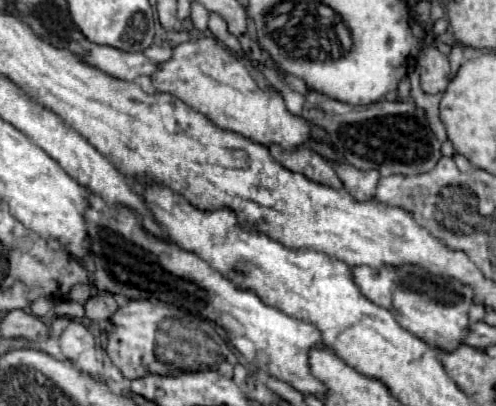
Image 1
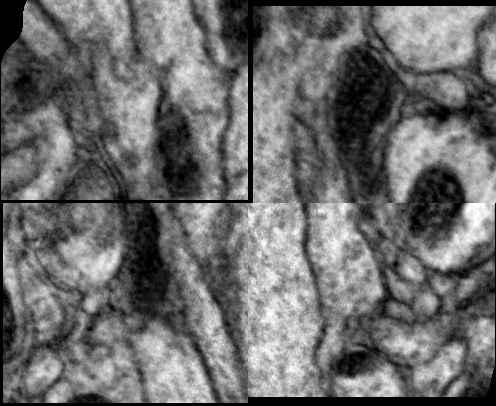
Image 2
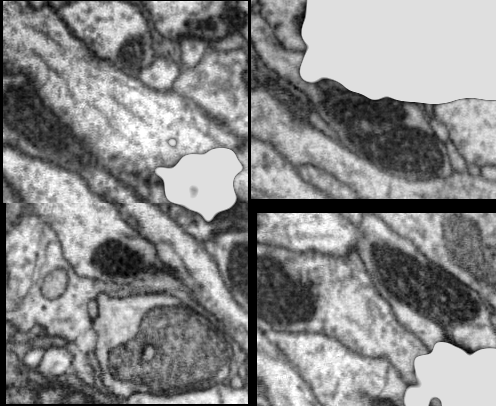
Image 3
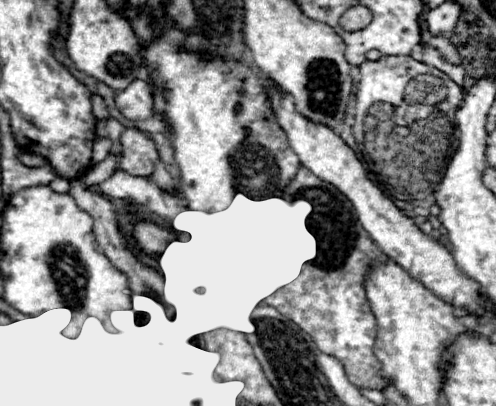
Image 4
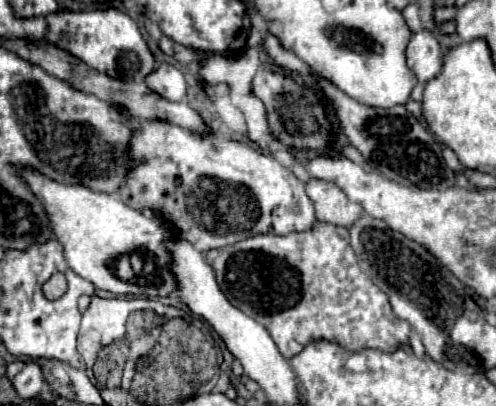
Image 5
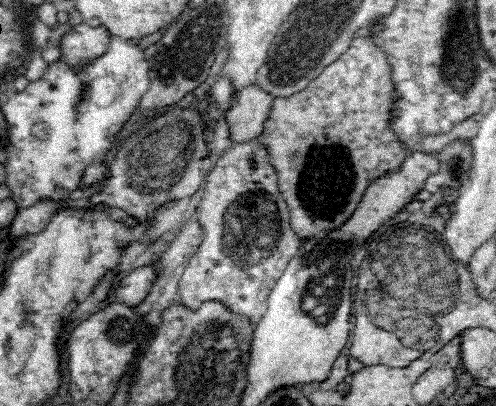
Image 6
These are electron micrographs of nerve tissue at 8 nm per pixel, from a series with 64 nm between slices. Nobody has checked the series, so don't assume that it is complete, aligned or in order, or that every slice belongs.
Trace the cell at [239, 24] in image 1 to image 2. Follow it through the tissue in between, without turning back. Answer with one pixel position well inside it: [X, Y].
[426, 304]

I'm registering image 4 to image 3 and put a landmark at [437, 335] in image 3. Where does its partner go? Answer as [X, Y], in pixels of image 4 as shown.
[345, 398]

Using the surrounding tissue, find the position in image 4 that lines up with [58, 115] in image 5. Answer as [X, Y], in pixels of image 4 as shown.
[184, 3]

